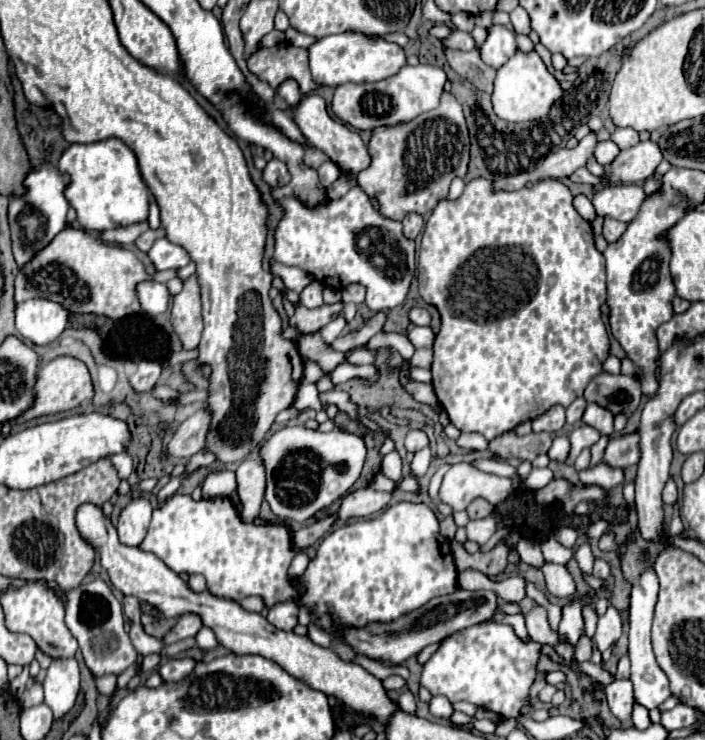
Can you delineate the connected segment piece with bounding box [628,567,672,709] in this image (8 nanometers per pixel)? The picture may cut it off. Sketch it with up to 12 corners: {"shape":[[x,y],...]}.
{"shape":[[654,571],[632,583],[628,657],[634,699],[660,707],[672,693],[658,667],[650,627]]}

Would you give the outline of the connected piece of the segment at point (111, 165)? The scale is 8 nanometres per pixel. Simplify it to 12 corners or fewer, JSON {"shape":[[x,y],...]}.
{"shape":[[120,139],[58,159],[84,229],[148,219],[150,191]]}

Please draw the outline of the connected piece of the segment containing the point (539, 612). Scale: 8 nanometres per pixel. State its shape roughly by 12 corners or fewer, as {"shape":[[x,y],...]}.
{"shape":[[546,609],[528,613],[526,627],[534,641],[550,643],[574,663],[574,647],[554,633],[546,621]]}

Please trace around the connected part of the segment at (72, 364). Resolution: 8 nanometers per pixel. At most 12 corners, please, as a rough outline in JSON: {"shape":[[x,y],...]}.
{"shape":[[56,357],[38,371],[36,405],[2,427],[54,415],[94,397],[84,361]]}

